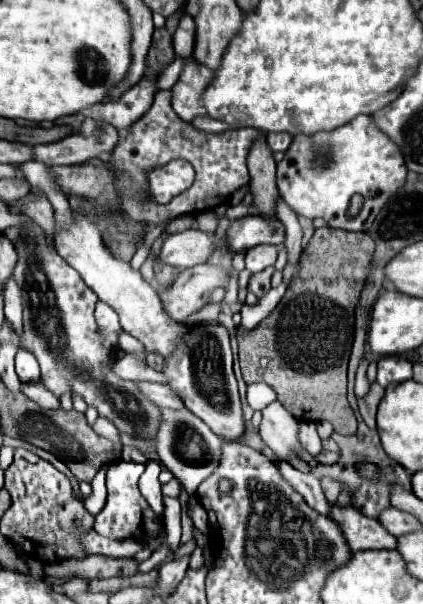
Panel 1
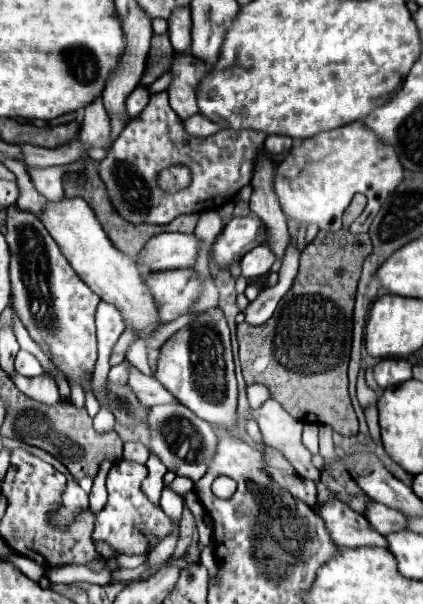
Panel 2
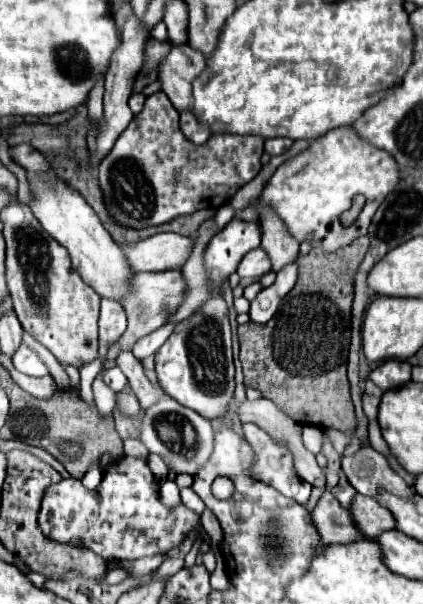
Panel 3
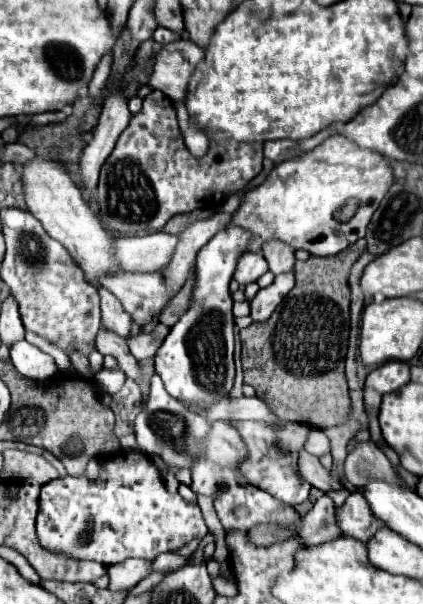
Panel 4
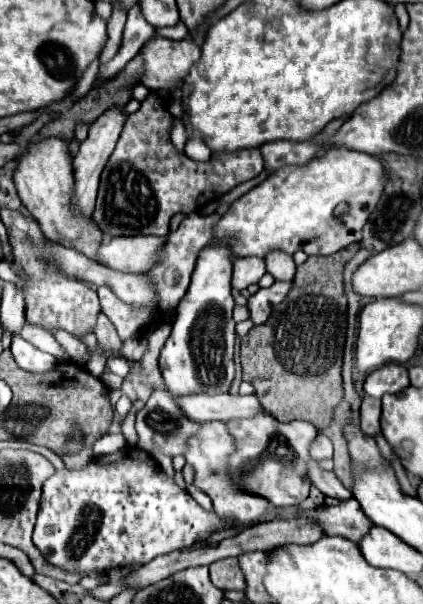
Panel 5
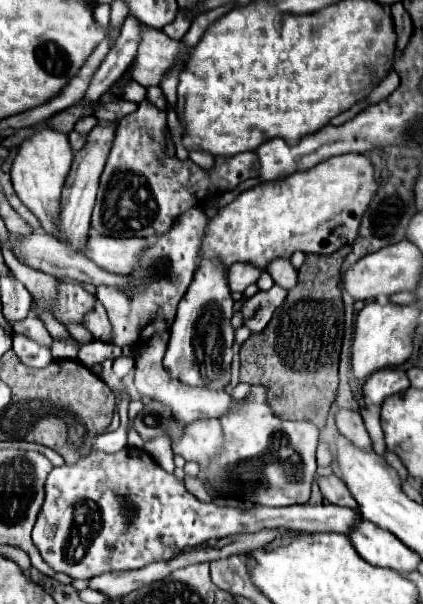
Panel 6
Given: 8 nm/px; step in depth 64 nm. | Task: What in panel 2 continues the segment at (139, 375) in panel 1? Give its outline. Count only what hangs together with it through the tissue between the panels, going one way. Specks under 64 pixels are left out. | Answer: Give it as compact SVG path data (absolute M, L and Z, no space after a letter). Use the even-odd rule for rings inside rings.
M122 362L122 364L118 364L118 366L112 366L110 368L110 374L108 374L108 378L112 380L112 382L128 382L128 372L130 372L130 368L128 368L128 364L126 362Z

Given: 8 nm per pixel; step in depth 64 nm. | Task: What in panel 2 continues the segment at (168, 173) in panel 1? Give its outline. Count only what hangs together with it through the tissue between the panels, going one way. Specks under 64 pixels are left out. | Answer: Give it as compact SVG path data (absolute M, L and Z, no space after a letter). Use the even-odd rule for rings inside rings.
M170 166L158 174L158 186L166 194L174 194L190 184L190 170L186 166Z

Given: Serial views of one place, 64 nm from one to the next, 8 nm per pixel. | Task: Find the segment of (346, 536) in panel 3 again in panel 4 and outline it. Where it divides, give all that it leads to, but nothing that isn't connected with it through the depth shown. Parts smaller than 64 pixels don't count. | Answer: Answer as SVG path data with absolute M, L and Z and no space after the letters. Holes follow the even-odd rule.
M328 494L318 498L314 508L306 516L302 516L298 532L304 538L306 546L318 546L344 536L336 524L336 506Z

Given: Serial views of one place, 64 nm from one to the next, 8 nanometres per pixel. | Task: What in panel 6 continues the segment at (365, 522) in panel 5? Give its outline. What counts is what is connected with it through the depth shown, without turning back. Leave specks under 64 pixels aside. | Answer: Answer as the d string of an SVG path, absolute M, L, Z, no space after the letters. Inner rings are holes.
M122 448L120 452L106 454L92 450L74 466L54 468L46 480L46 498L42 504L42 514L38 514L32 540L40 550L42 558L56 570L64 572L72 578L90 580L104 572L120 572L120 570L136 570L150 562L170 560L186 548L196 548L210 538L224 538L240 532L258 532L262 528L292 528L304 532L338 532L348 534L360 520L360 512L356 508L344 508L336 504L320 504L320 506L288 506L288 508L268 508L258 506L254 510L238 510L238 508L216 508L212 502L198 502L174 474L162 470L150 454L140 448Z

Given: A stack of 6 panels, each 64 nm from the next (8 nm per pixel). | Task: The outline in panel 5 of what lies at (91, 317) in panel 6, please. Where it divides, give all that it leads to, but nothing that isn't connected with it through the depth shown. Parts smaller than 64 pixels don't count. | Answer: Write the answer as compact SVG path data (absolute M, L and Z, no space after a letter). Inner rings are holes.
M100 314L98 322L96 322L96 330L94 330L96 338L98 338L98 346L104 354L112 354L112 352L120 352L122 350L122 340L116 334L116 328L110 324L110 320Z

